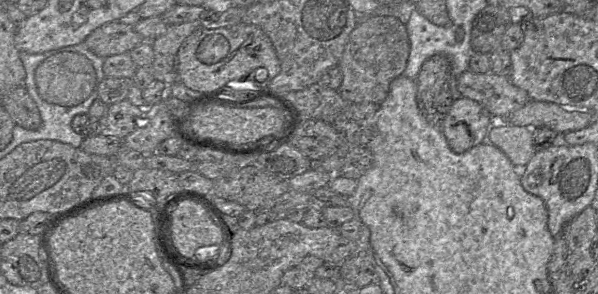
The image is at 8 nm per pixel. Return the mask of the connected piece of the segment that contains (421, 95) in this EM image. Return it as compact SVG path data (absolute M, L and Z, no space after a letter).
M436 54L425 60L415 79L417 92L416 102L425 119L434 126L440 127L454 100L450 89L451 62L447 56Z

